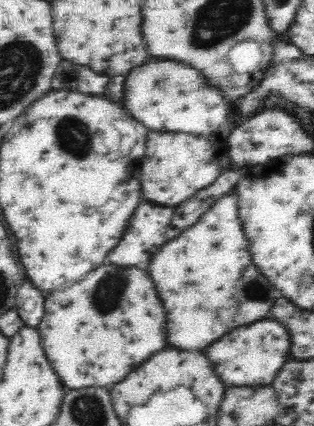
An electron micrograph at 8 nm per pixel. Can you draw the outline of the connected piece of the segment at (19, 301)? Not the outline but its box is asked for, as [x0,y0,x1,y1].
[16,278,45,327]

